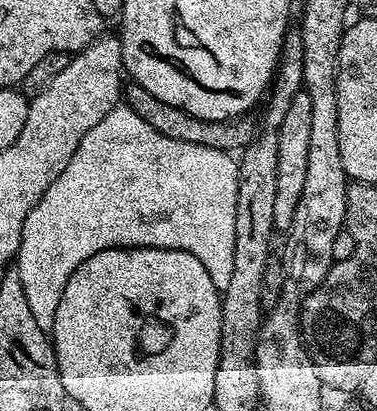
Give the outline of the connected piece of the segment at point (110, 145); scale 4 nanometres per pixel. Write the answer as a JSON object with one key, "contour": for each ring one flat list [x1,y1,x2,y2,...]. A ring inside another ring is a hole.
{"contour":[[126,104,114,106,105,116,105,120,93,124,85,136,81,136,81,144,77,144,77,152,65,164,65,172,49,184,45,196,37,200,37,204,25,216,25,224,21,232,21,244,17,255,17,269,21,276,21,288,25,288,25,301,29,304,29,312,37,320,37,325,45,331,53,328,53,320,57,320,57,304,61,304,61,292,65,292,65,284,69,284,69,276,89,256,97,256,102,250,117,250,124,246,152,246,153,248,165,248,166,250,180,250,189,252,189,256,197,256,201,264,205,264,205,272,213,276,213,284,221,292,229,288,229,280,233,276,233,240,237,240,237,184,239,183,239,163,228,151,206,147,204,144,186,143,184,140,175,140,170,136,163,136,152,125,147,124,141,116,137,116,133,108]]}

